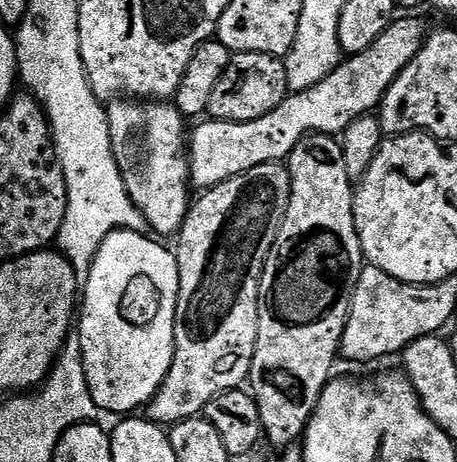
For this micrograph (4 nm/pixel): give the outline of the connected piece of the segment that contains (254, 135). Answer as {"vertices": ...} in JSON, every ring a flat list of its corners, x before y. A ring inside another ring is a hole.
{"vertices":[[397,17,392,24,366,49,357,55,349,55,336,66,334,73,318,85,305,91,289,94,266,117,258,117,245,123,227,123,212,119,201,127,191,128,190,142,186,147,190,183,193,188,207,189,225,183,250,169,267,163,287,160,288,155,310,133,339,136,358,117,373,114,379,108,384,95,400,76,400,71,414,61,426,38,424,23,420,19]]}

